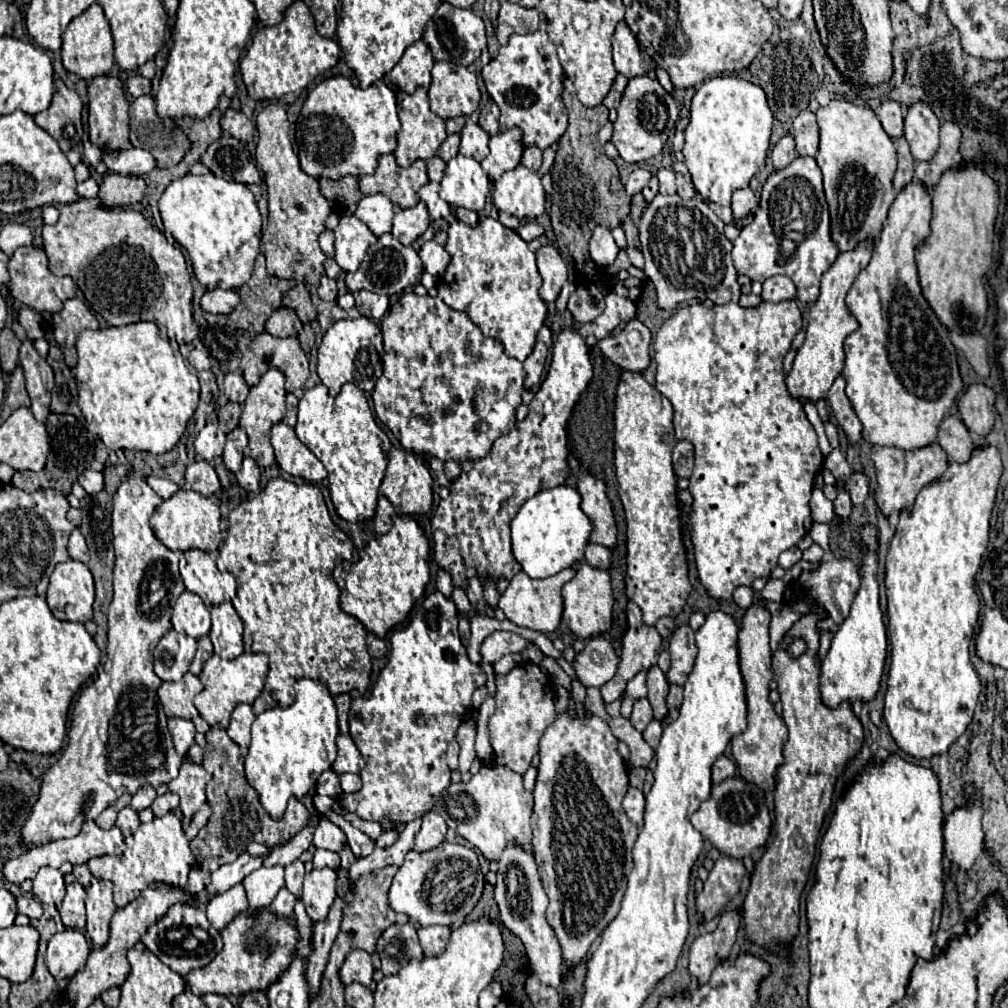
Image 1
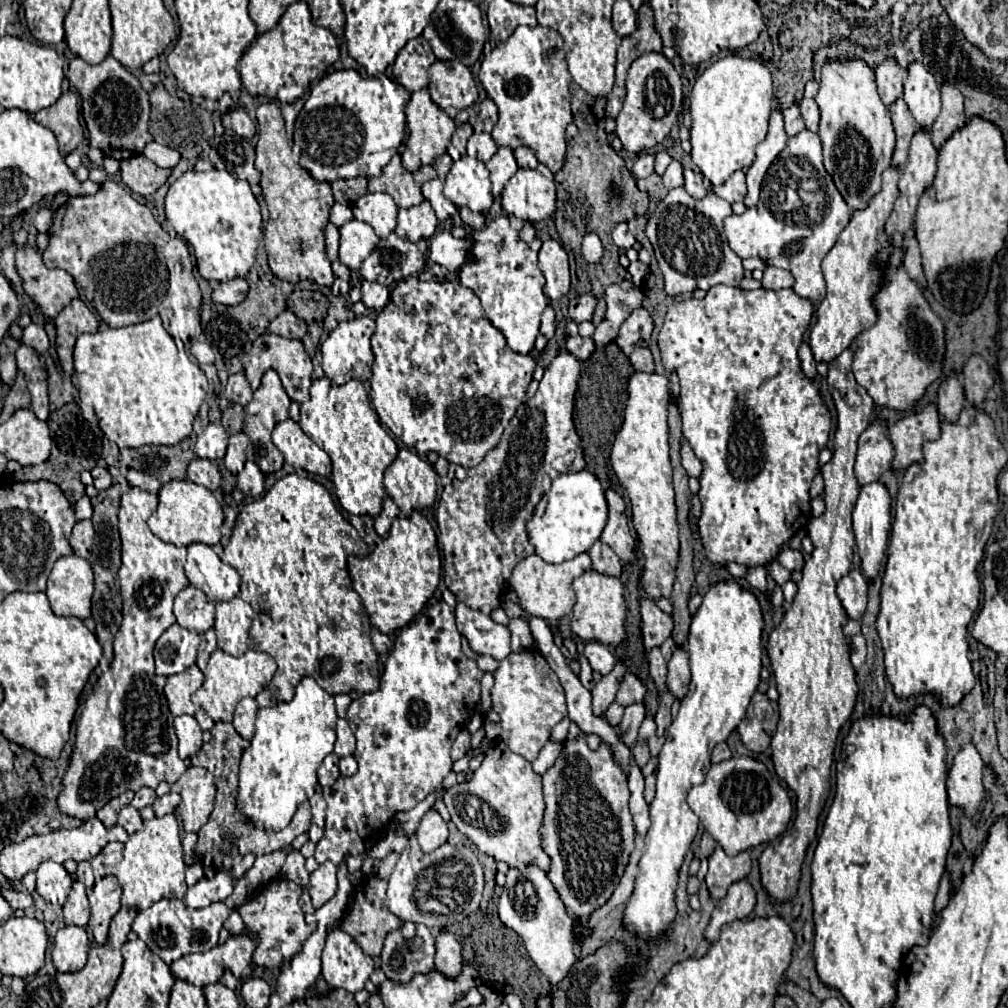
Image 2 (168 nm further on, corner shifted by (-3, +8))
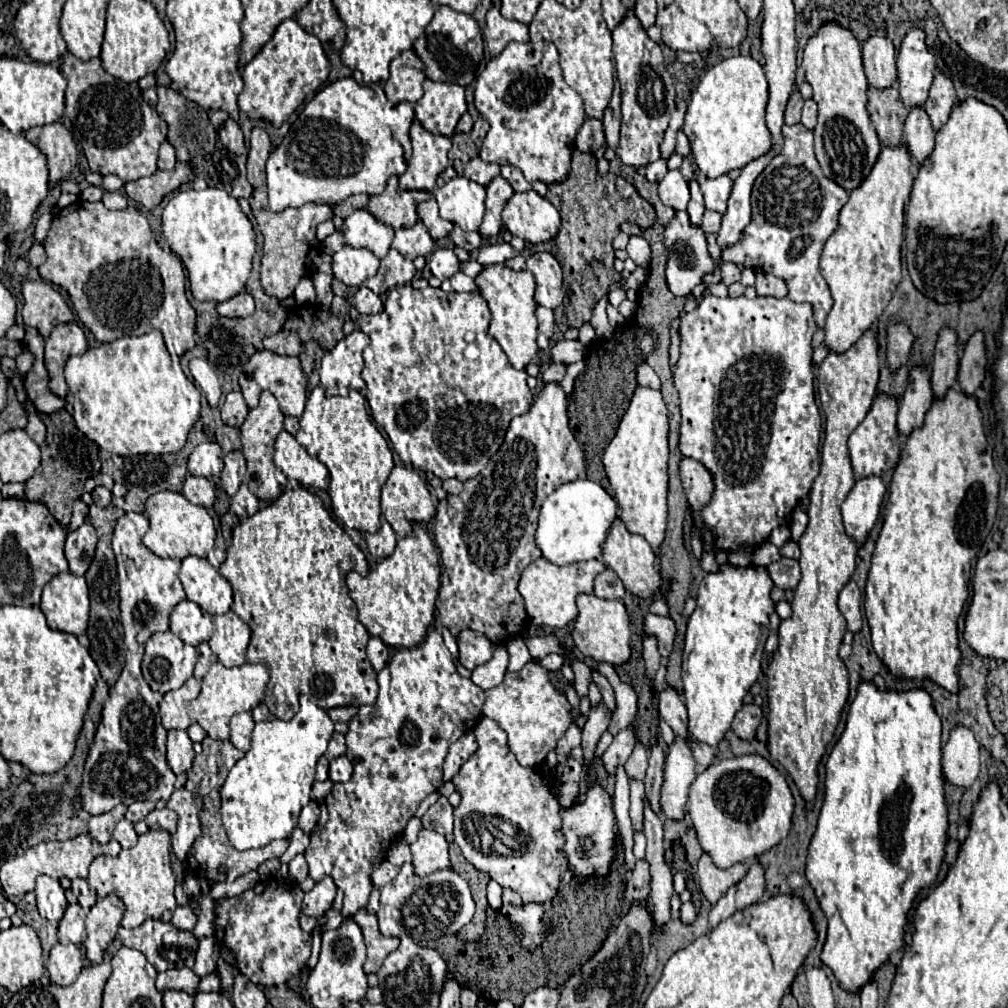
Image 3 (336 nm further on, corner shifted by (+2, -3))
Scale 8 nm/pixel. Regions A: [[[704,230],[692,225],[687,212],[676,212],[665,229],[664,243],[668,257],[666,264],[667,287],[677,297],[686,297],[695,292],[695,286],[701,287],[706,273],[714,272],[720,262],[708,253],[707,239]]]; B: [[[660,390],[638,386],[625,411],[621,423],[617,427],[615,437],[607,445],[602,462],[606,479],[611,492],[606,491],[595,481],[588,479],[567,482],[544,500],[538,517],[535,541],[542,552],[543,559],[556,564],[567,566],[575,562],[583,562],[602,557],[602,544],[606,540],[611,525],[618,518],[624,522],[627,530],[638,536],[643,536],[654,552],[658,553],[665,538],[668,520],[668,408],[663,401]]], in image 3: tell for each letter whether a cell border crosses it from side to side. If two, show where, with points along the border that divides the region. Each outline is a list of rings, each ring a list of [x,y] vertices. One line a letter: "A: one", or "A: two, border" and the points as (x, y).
A: one
B: two, border (611, 492), (619, 506), (617, 511), (619, 517)

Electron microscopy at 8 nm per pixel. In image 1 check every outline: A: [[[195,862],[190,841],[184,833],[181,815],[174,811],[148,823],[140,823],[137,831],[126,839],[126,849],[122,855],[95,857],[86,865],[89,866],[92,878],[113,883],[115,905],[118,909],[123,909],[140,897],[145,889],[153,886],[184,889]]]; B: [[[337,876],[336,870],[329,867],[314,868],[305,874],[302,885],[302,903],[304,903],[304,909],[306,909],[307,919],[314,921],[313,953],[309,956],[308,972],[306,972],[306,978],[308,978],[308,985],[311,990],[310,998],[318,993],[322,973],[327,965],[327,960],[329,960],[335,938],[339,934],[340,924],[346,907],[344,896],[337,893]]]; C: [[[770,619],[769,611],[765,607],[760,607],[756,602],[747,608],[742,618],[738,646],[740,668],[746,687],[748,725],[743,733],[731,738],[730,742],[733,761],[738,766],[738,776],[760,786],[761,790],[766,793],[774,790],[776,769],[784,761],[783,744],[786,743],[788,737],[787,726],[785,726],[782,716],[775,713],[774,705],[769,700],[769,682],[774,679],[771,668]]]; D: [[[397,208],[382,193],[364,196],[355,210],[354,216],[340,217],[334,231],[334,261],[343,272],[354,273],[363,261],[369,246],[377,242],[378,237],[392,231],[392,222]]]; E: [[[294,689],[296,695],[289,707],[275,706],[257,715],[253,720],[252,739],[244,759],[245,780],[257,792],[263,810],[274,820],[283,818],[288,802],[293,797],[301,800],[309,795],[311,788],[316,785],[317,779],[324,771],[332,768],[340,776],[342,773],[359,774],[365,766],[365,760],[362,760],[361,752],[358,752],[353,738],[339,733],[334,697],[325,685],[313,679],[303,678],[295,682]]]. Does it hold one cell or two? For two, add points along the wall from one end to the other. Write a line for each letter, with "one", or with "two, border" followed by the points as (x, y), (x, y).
A: one
B: two, border (338, 894), (332, 900), (328, 912), (320, 920), (314, 922)
C: one
D: two, border (354, 216), (366, 226), (377, 237)
E: two, border (338, 732), (335, 738), (337, 751), (331, 765), (332, 767)

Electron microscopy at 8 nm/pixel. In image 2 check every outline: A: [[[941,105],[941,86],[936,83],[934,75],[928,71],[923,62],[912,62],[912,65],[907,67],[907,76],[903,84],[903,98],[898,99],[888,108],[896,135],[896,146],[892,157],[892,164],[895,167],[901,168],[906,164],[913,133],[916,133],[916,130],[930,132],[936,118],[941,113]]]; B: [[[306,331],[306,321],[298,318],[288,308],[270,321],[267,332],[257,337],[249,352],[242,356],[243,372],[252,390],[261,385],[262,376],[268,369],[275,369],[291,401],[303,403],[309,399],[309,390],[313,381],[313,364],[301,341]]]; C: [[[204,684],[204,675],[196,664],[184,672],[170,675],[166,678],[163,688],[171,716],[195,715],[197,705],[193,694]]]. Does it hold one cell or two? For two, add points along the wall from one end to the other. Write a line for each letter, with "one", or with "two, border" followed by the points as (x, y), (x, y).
A: two, border (903, 97), (909, 113), (917, 129)
B: two, border (267, 332), (275, 332), (281, 336), (298, 338), (300, 340)
C: one

